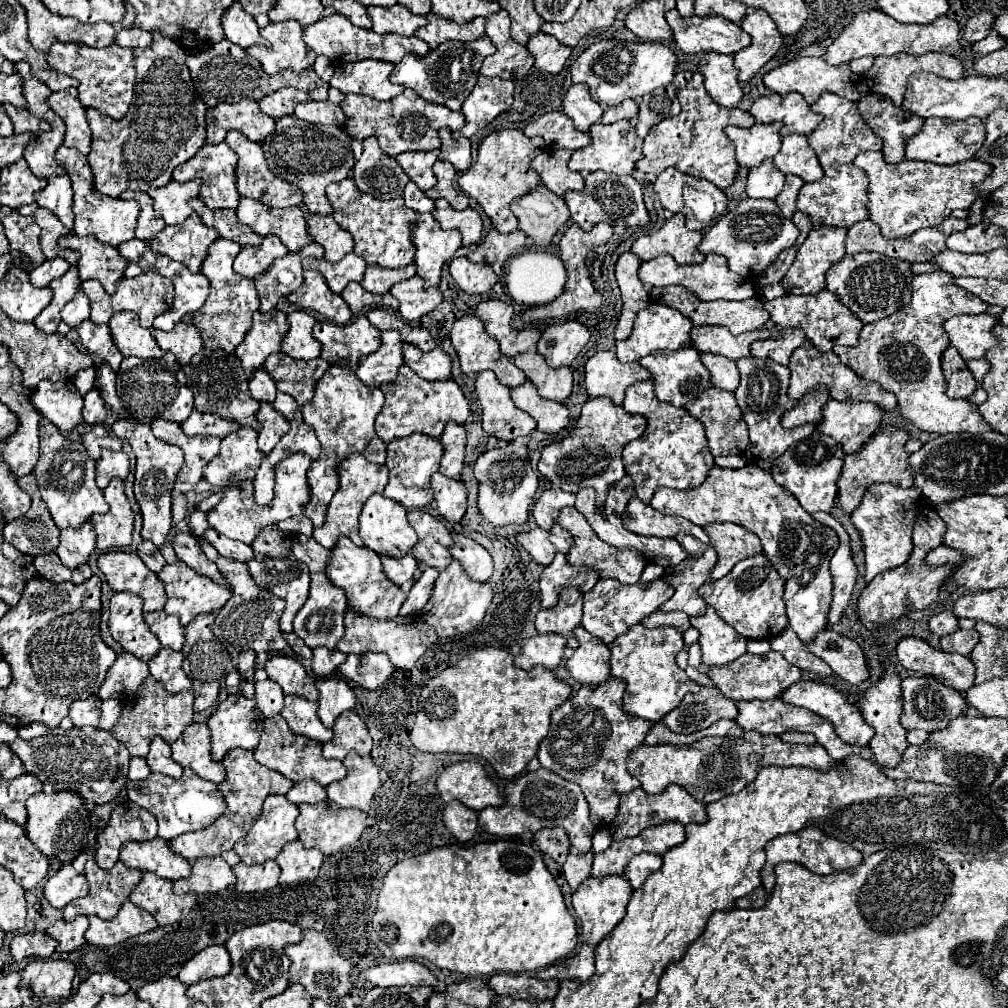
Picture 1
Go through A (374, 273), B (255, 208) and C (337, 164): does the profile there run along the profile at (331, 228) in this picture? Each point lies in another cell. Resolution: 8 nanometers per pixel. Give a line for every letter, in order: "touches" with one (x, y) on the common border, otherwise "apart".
A: apart
B: touches (308, 230)
C: touches (319, 214)

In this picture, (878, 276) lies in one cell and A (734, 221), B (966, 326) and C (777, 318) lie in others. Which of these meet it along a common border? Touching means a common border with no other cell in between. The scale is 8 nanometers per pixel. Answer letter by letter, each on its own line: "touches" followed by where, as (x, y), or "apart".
A: apart
B: apart
C: touches (845, 306)

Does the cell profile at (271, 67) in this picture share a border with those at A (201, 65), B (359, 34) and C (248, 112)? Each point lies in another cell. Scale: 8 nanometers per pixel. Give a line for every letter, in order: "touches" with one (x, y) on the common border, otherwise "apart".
A: touches (275, 73)
B: touches (306, 44)
C: apart

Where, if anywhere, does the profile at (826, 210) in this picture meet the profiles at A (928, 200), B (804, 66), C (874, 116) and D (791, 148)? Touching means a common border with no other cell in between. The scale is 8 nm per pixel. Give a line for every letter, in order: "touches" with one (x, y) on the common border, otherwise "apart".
A: touches (866, 176)
B: touches (834, 93)
C: touches (868, 125)
D: touches (818, 161)

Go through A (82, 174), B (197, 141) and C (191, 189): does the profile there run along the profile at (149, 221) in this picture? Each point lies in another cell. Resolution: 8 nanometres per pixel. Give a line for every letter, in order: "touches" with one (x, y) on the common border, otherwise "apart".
A: touches (139, 211)
B: touches (132, 190)
C: touches (154, 208)

